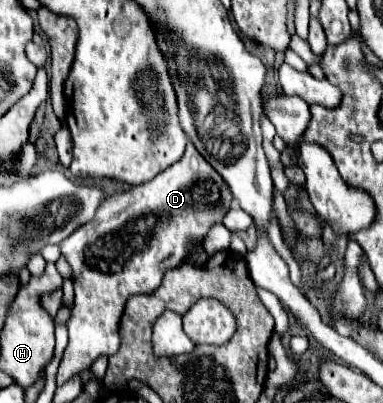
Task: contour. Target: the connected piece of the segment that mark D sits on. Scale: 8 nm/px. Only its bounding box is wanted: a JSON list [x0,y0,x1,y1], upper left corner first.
[56,143,232,387]

